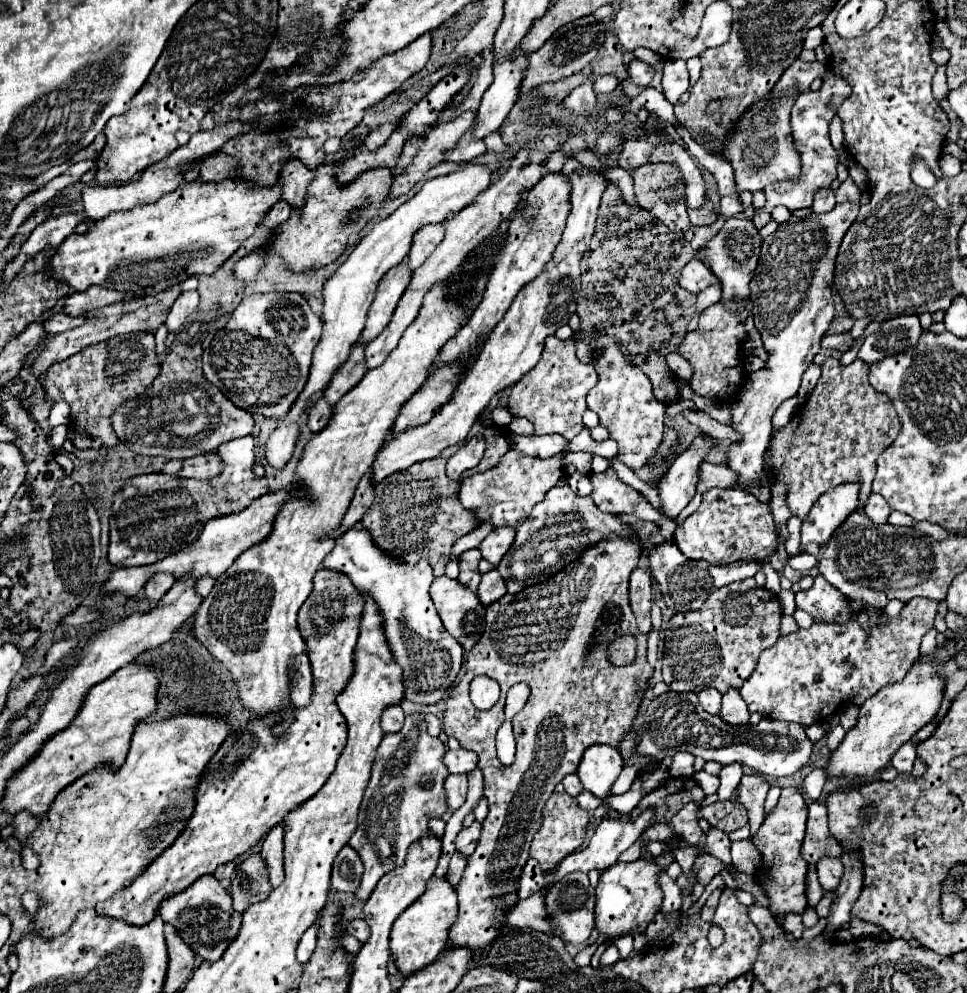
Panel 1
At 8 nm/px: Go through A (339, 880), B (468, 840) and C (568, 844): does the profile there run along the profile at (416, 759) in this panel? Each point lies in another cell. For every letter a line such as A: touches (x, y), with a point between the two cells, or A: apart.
A: touches (360, 863)
B: apart
C: apart

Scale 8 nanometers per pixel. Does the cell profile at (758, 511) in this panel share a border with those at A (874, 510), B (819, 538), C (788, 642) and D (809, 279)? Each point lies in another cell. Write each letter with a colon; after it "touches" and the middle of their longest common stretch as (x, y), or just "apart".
A: apart
B: apart
C: apart
D: touches (741, 487)

